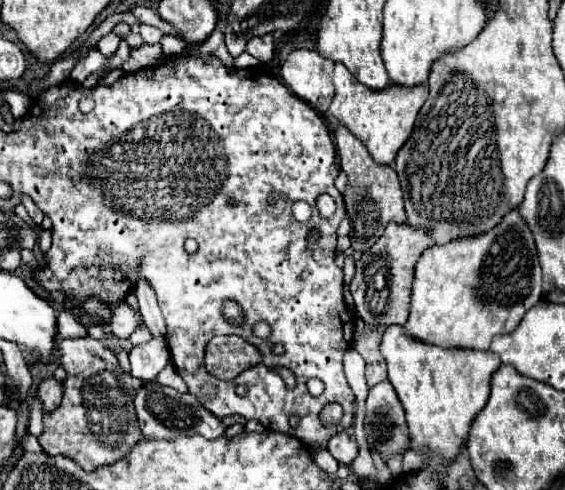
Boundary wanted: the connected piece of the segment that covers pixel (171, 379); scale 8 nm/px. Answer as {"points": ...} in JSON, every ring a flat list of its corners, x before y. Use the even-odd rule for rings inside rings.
{"points":[[169,363,159,375,157,375,157,381,161,383,161,385,169,385,169,387,173,387,173,389,177,389,177,391,181,391,181,393,185,393,187,391,187,385,185,385,185,381,177,375,177,371,175,371,175,367]]}

